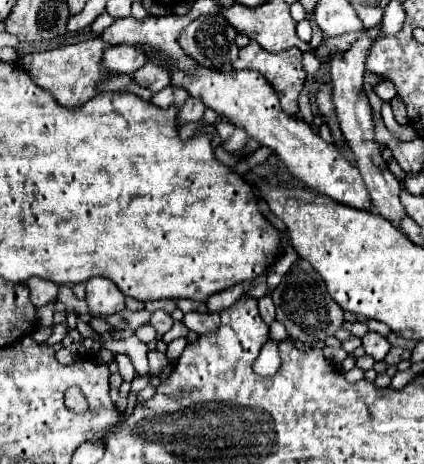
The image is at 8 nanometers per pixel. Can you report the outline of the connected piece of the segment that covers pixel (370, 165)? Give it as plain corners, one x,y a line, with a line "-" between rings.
364,34
362,38
358,38
352,48
348,52
344,52
344,58
338,58
336,54
332,56
332,94
334,94
334,108
336,108
336,114
338,114
338,124
340,124
340,130
344,134
344,140
346,144
352,148
354,156
356,156
356,166
364,178
364,184
368,186
368,192
370,192
370,198
374,202
374,210
388,218
392,224
400,224
400,220
406,216
404,212
404,206
400,204
400,190
402,186
398,184
398,180
394,178
394,174
386,168
380,152
378,152
378,144
374,142
374,122
372,122
372,108
368,104
368,98
366,94
362,92
362,76
364,76
364,60
366,60
366,54
368,54
368,48
374,40
368,38
368,34

